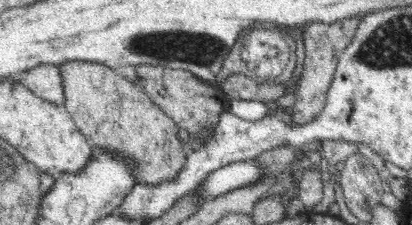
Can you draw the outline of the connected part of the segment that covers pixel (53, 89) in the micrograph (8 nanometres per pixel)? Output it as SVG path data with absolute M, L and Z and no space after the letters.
M57 65L34 67L27 70L21 80L36 96L54 104L64 104L63 82Z

